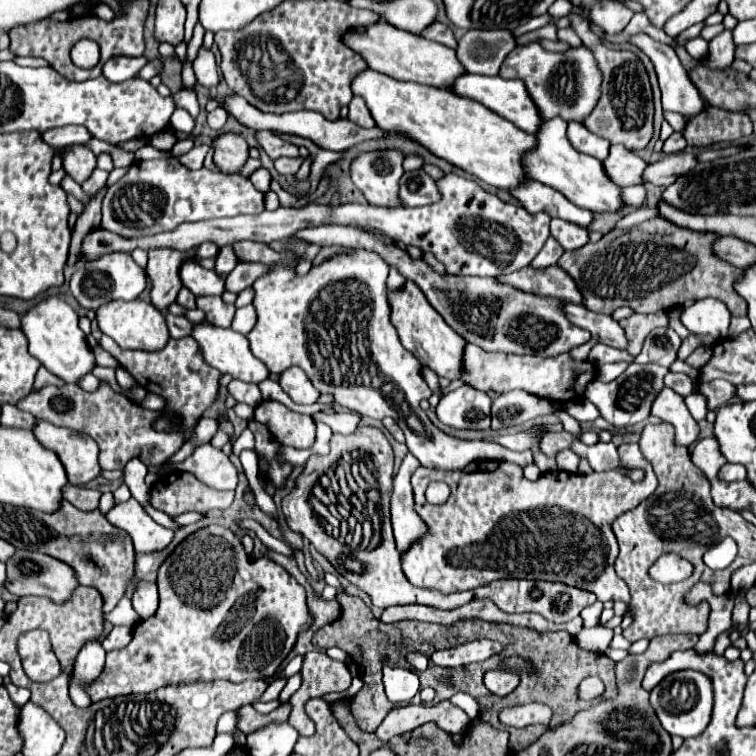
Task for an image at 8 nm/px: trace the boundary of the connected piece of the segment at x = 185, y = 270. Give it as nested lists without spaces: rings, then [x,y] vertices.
[[[197,261],[183,263],[181,281],[197,297],[223,295],[223,291],[225,291],[225,279],[219,277],[215,271],[203,269]]]

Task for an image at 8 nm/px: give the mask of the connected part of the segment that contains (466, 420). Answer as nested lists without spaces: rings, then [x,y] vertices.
[[[463,385],[441,397],[437,405],[441,423],[455,429],[489,429],[491,399],[469,385]]]

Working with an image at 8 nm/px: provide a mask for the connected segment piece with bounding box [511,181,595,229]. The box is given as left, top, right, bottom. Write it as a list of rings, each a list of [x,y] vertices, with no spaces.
[[[525,181],[521,187],[511,191],[513,197],[517,197],[521,201],[521,205],[529,211],[529,213],[539,213],[545,211],[551,217],[559,217],[565,219],[569,223],[581,225],[581,227],[589,227],[595,219],[595,215],[587,209],[581,209],[577,205],[573,205],[569,199],[565,199],[565,195],[561,195],[559,191],[555,191],[549,185],[543,185],[539,181]]]

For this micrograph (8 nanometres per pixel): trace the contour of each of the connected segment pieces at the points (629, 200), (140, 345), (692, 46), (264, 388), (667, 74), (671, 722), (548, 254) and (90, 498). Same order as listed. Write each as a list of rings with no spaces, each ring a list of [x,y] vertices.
[[[643,185],[623,187],[621,197],[623,197],[623,203],[625,203],[625,205],[639,207],[639,205],[643,205],[643,203],[645,203],[645,199],[647,199],[647,191],[645,191],[645,187],[643,187]]]
[[[135,299],[135,301],[111,301],[97,309],[97,321],[99,329],[115,339],[123,349],[139,349],[139,351],[159,351],[169,341],[167,323],[163,313],[155,309],[153,305]]]
[[[701,36],[690,39],[684,47],[690,56],[695,60],[703,58],[708,53],[708,42]]]
[[[273,379],[261,381],[261,383],[259,383],[259,389],[261,389],[263,399],[277,399],[277,401],[281,401],[283,405],[287,405],[287,407],[289,407],[289,409],[293,409],[293,411],[307,411],[305,407],[295,405],[295,403],[289,399],[289,395],[281,389],[281,385],[279,385],[277,381],[273,381]]]
[[[639,33],[629,39],[629,43],[637,45],[655,65],[659,87],[663,93],[663,109],[675,111],[683,117],[695,117],[703,111],[703,97],[697,87],[691,83],[689,75],[681,67],[679,57],[669,45],[653,41],[649,35]]]
[[[683,669],[671,673],[663,679],[655,691],[651,691],[651,705],[669,735],[679,735],[683,739],[695,737],[703,733],[703,729],[711,721],[713,713],[713,683],[705,673],[697,673],[695,669]]]
[[[549,237],[547,243],[545,243],[545,247],[543,247],[543,249],[537,253],[537,257],[531,261],[531,267],[535,267],[535,269],[545,269],[547,265],[555,265],[561,255],[563,255],[563,247],[561,247],[553,237]]]
[[[67,485],[63,489],[63,499],[67,499],[69,503],[73,503],[77,509],[83,509],[83,511],[97,509],[99,507],[99,497],[101,497],[101,493],[97,489],[89,489],[89,487]]]

